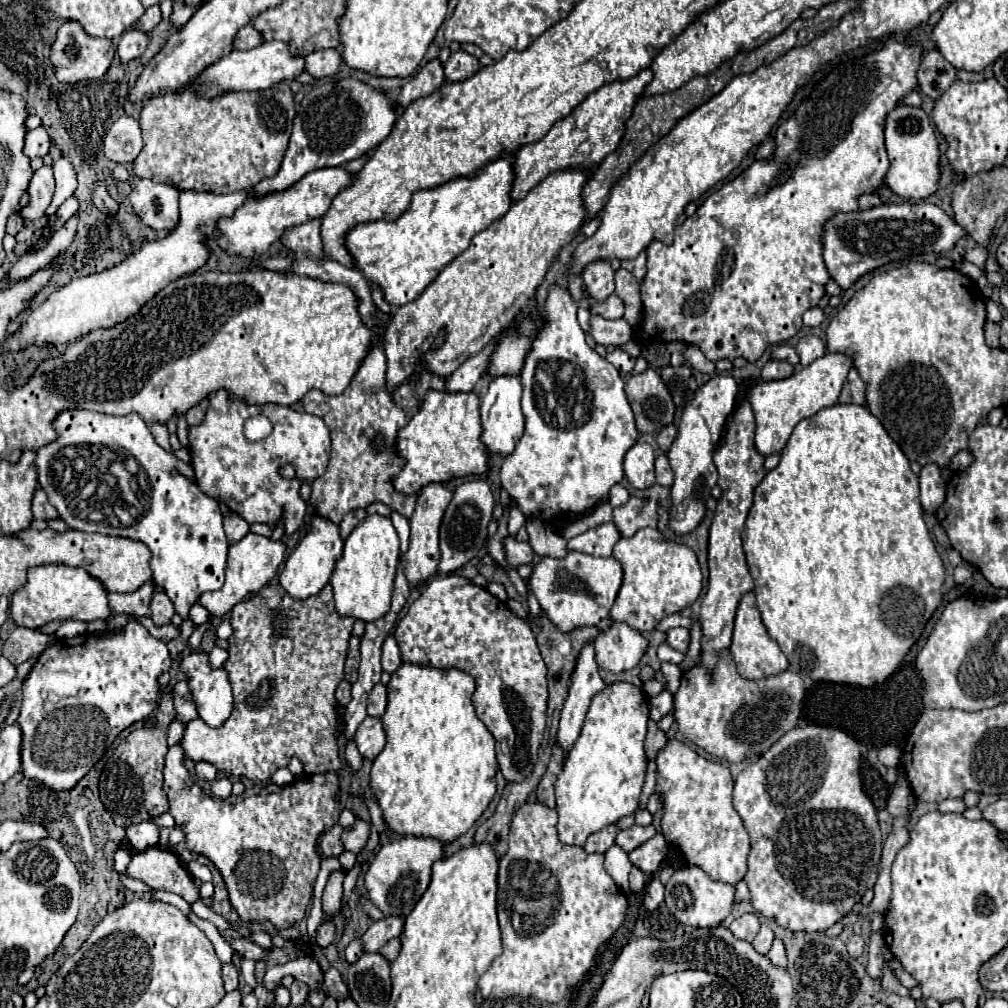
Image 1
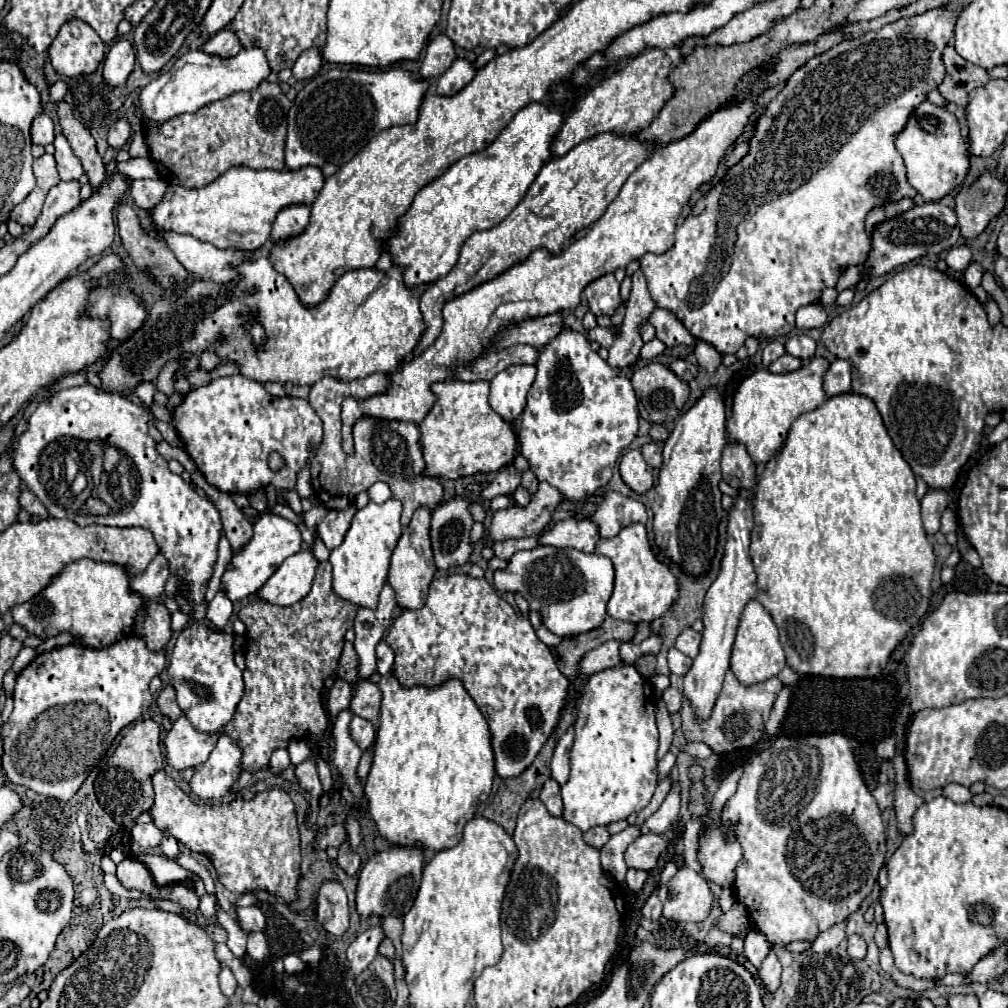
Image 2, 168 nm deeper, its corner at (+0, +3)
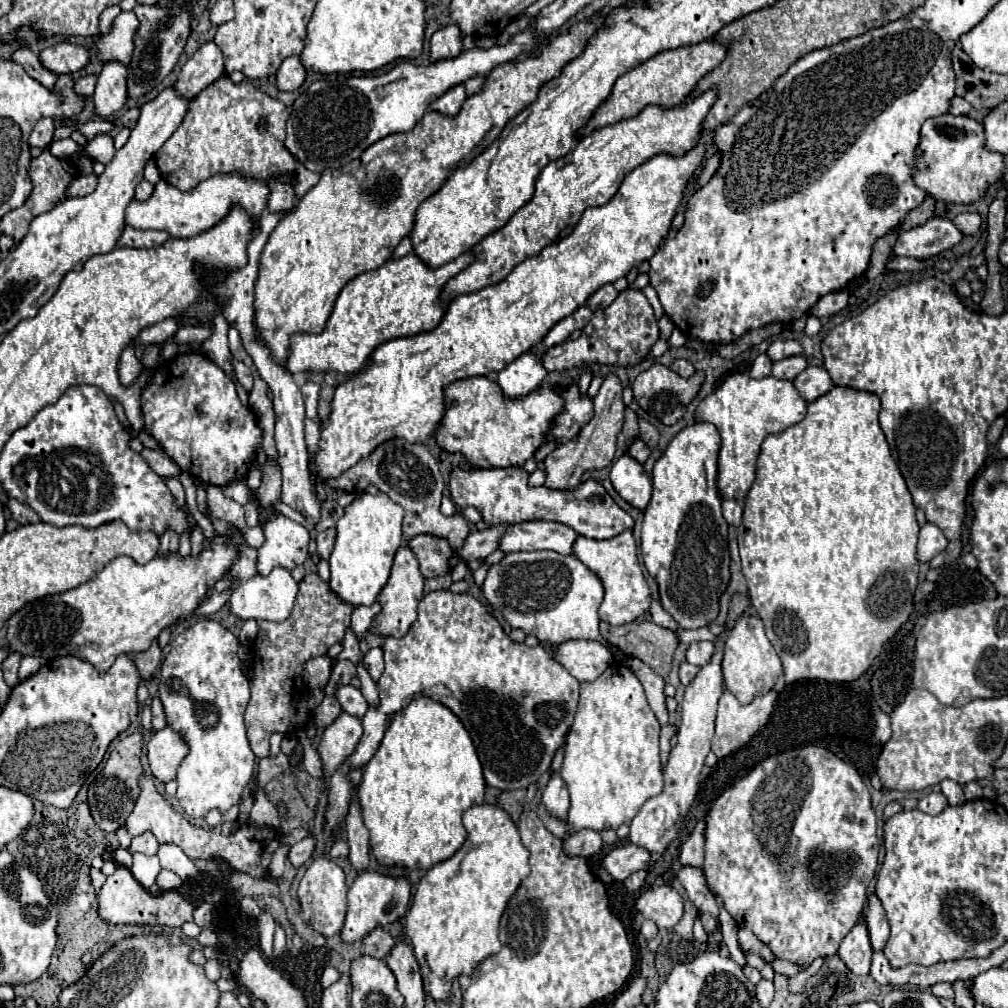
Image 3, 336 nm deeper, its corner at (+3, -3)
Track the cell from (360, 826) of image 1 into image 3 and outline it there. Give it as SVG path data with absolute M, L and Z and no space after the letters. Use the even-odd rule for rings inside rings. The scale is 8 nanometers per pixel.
M307 836L307 838L303 838L301 842L297 842L295 846L291 846L287 858L289 858L289 862L291 862L295 868L299 868L307 858L311 858L313 848L315 848L315 838L313 838L313 836Z

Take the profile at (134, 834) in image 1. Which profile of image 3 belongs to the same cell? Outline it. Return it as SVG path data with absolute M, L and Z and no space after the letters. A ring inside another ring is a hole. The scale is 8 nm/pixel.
M145 832L145 834L133 838L129 852L141 852L141 854L153 856L153 854L157 854L157 848L159 848L157 838L155 838L151 832Z

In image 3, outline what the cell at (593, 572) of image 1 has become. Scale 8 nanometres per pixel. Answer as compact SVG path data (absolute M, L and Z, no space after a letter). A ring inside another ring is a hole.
M549 550L505 554L505 558L499 564L493 564L489 568L481 592L485 600L491 604L491 608L503 614L503 618L509 622L511 628L521 628L527 636L529 634L535 636L541 644L561 644L573 638L587 638L604 645L609 644L599 632L599 616L597 616L597 608L603 600L603 584L575 556L563 556Z

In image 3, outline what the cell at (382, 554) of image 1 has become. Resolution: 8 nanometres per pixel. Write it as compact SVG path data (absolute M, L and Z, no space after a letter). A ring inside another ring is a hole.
M363 492L349 506L345 506L343 516L337 520L335 548L329 558L331 566L331 590L345 602L353 606L369 606L377 600L381 588L389 580L393 556L397 548L403 546L401 522L403 508L395 504L385 492L367 494Z

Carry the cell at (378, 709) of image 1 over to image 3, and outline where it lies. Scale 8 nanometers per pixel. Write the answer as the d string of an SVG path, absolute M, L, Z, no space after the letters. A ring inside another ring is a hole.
M351 684L341 686L341 688L335 692L335 698L339 700L341 708L343 708L345 712L349 712L351 716L361 718L361 716L367 712L367 706L369 706L367 700L365 700L363 694L361 694L357 688L353 688Z

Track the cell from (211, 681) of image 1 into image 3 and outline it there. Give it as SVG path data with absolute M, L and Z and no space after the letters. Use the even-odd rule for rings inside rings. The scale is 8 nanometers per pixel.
M197 620L185 632L181 632L173 642L171 650L161 666L161 686L159 698L165 710L167 726L173 728L187 742L189 752L177 768L177 800L189 818L203 818L209 810L219 810L227 814L233 804L241 800L245 786L249 784L255 768L255 754L247 740L247 730L243 714L249 702L249 680L241 670L241 660L237 658L239 642L223 628L217 620Z

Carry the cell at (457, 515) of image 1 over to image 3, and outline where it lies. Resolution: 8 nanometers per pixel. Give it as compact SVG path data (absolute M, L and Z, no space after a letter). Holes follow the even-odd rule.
M419 534L407 540L407 546L415 554L419 570L425 578L445 576L449 572L449 556L453 554L453 548L449 548L447 540L429 534Z

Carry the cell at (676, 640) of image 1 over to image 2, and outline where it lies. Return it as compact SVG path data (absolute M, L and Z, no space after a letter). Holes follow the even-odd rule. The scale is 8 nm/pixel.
M684 628L680 632L680 636L676 638L676 644L674 644L682 654L694 658L698 654L698 646L700 646L700 634L694 632L692 628Z

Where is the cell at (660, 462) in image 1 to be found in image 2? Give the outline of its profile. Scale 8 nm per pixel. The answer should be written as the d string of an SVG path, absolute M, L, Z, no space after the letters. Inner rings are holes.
M650 442L650 444L642 446L642 454L644 454L644 460L648 462L648 466L652 466L652 468L662 466L662 448L660 448L660 444Z

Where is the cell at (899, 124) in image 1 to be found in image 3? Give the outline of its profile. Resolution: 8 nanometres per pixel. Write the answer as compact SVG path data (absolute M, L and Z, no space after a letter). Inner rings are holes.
M945 114L923 124L921 156L917 160L917 172L913 180L931 198L953 204L973 204L987 192L991 184L1003 178L1003 172L1005 156L985 148L985 130L981 122L969 116Z

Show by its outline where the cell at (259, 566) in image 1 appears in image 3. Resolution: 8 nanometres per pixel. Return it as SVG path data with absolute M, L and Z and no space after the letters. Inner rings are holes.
M277 516L267 522L265 544L259 548L257 572L267 576L271 568L281 566L293 570L307 560L307 546L311 540L309 530L285 516Z

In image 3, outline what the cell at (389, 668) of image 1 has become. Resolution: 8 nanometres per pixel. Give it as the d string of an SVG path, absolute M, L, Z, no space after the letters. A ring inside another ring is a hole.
M371 648L371 650L363 656L363 666L365 666L365 670L371 674L373 682L377 682L379 676L383 674L383 650L381 650L381 648Z

